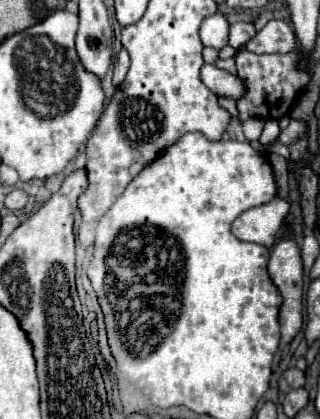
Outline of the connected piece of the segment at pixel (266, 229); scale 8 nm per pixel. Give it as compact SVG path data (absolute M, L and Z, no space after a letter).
M275 197L273 201L265 205L251 207L245 213L241 213L233 221L231 231L241 241L251 241L263 247L273 247L287 213L289 213L289 203L281 197Z

